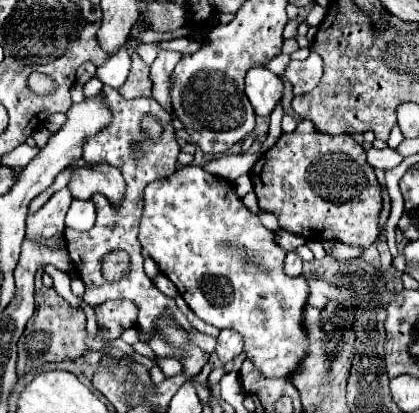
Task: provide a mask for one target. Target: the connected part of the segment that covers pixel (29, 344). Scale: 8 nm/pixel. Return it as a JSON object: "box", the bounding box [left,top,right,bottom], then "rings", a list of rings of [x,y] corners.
{"box":[18,270,88,376],"rings":[[[42,270],[35,275],[34,316],[28,320],[24,334],[18,340],[18,376],[24,376],[28,370],[34,370],[46,362],[62,362],[74,360],[82,356],[88,346],[84,344],[86,336],[86,314],[74,310],[54,288],[46,288],[42,284]]]}

